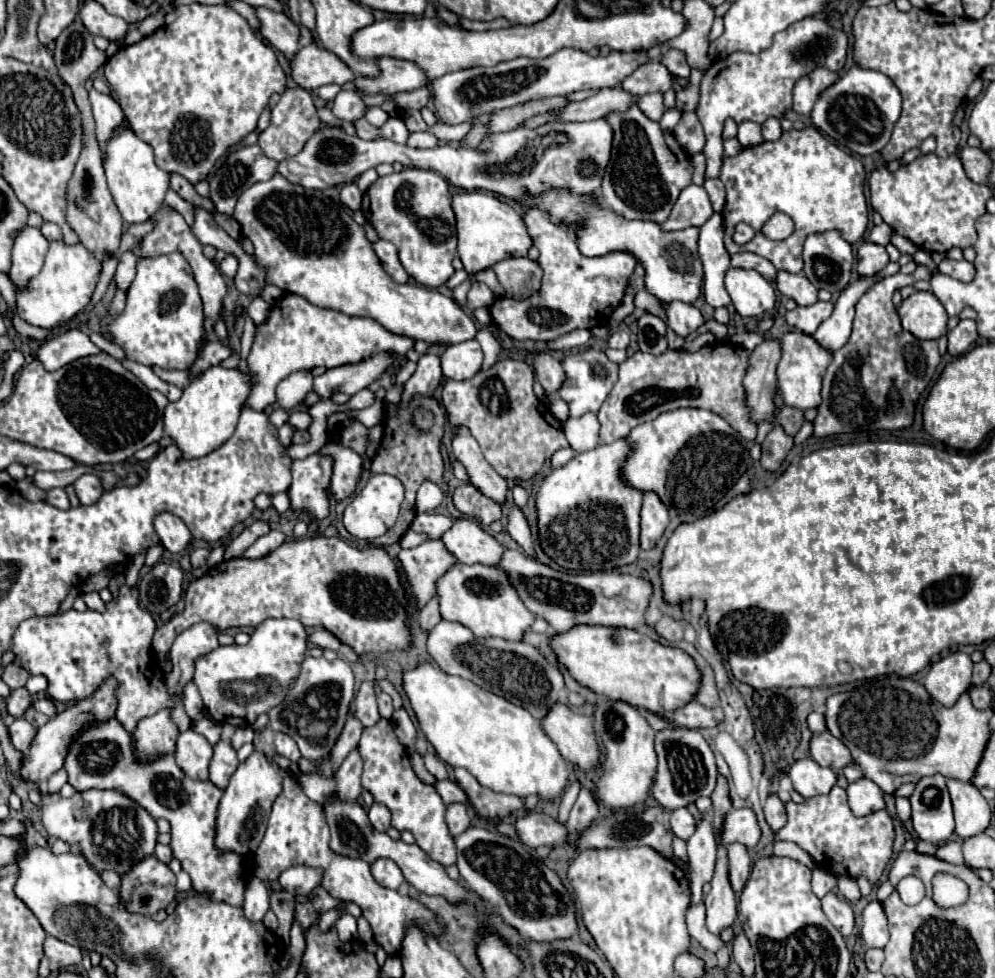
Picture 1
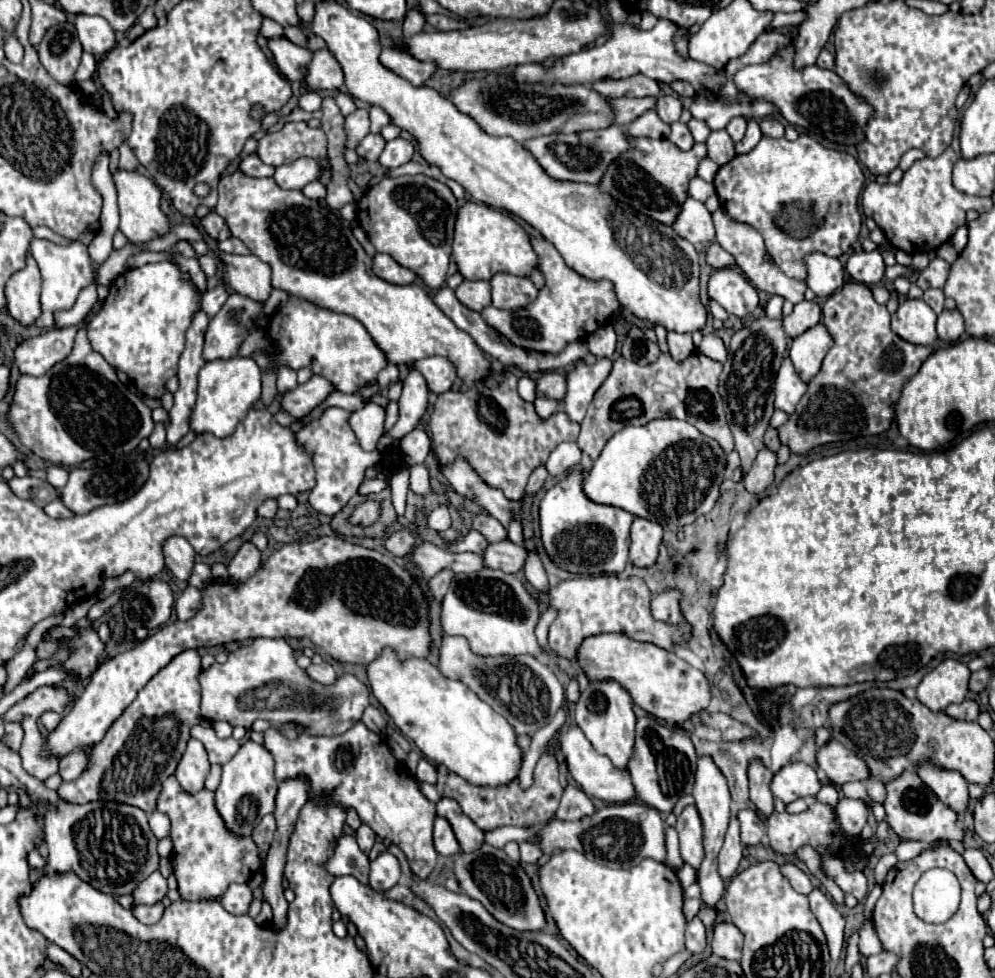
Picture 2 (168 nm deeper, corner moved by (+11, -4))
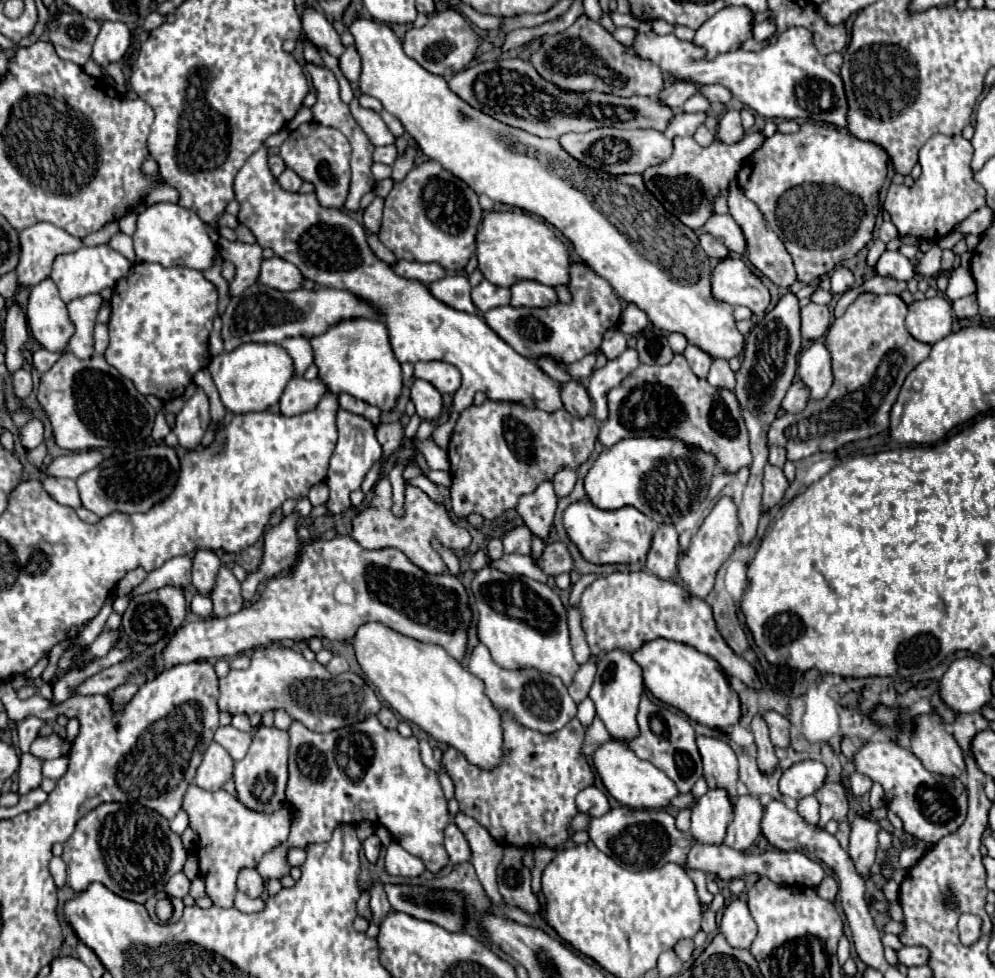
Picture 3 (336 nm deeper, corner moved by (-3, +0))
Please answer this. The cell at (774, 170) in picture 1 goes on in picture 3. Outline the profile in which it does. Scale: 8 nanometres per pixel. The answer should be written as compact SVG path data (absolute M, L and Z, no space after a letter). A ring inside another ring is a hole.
M804 123L798 133L774 133L768 137L762 147L742 163L736 181L744 195L764 213L774 233L784 241L786 251L794 259L798 281L818 283L822 275L832 273L840 261L854 257L872 239L880 203L878 195L886 179L886 163L886 153L874 143L860 141L836 127Z

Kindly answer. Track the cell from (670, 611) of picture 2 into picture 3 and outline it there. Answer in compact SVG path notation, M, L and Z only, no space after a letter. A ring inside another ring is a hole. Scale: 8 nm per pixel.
M722 497L716 503L716 507L710 511L706 521L702 523L700 531L692 537L690 549L678 561L678 575L680 575L682 585L684 585L684 589L690 597L704 599L712 591L716 571L720 569L720 565L730 557L730 553L738 545L740 535L738 535L738 515L736 515L736 511L738 511L736 503L728 497Z

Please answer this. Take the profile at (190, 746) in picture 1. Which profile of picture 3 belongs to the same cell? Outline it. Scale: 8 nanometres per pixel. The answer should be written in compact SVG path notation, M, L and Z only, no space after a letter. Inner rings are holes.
M210 743L196 771L194 783L206 791L220 789L232 777L232 757L218 743Z

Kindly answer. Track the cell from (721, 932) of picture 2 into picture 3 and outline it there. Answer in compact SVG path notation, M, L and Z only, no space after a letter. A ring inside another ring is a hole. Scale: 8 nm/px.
M740 899L732 901L724 909L724 917L720 923L720 933L726 941L736 949L750 949L756 939L756 923L748 911L748 905Z

